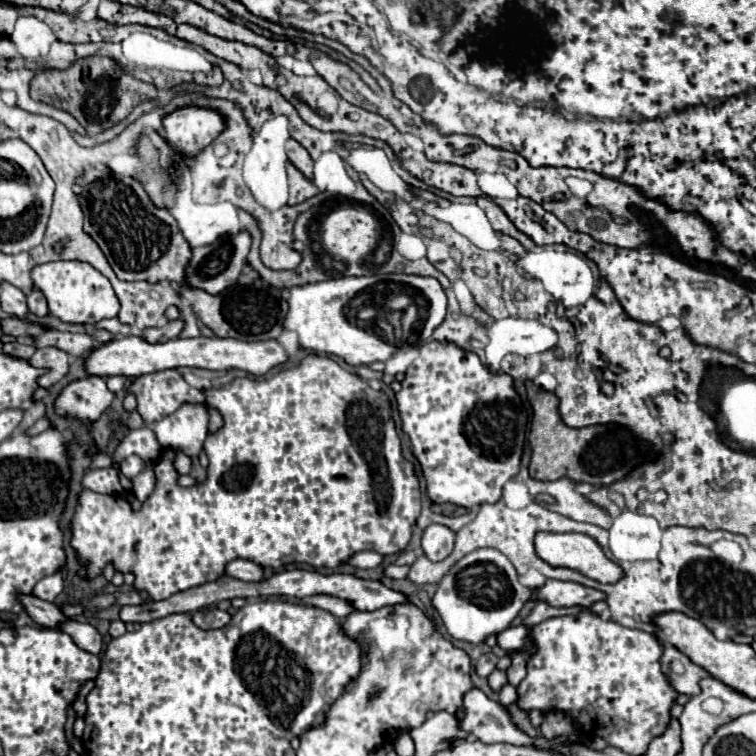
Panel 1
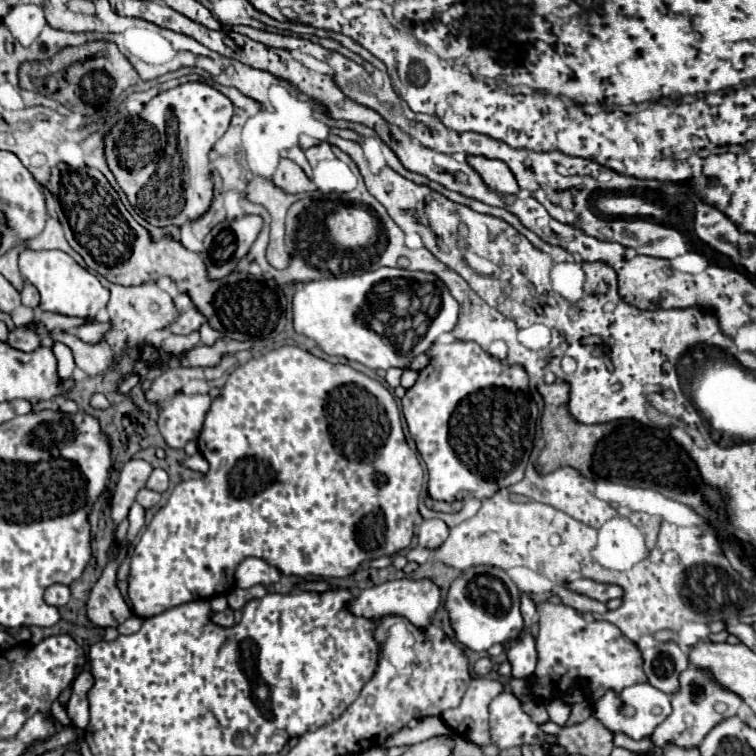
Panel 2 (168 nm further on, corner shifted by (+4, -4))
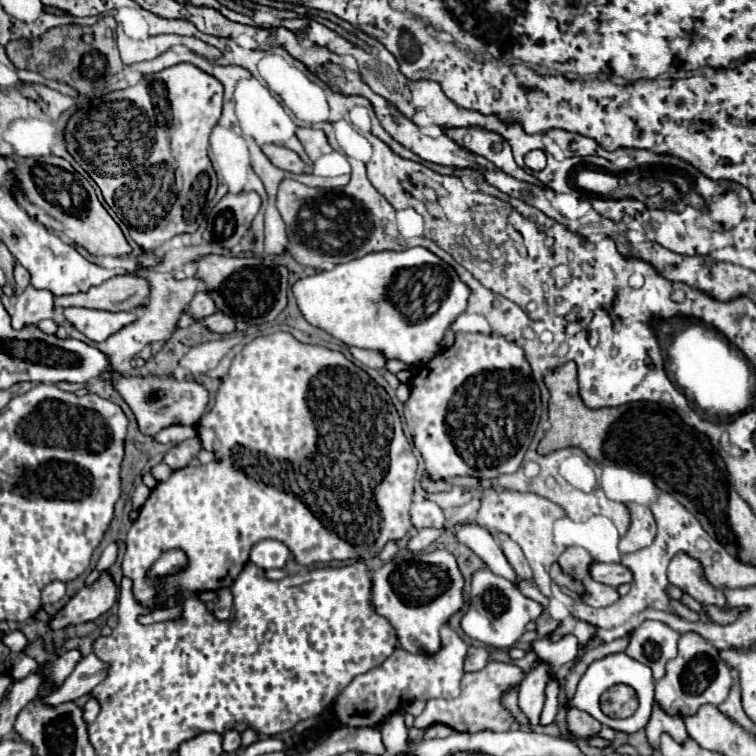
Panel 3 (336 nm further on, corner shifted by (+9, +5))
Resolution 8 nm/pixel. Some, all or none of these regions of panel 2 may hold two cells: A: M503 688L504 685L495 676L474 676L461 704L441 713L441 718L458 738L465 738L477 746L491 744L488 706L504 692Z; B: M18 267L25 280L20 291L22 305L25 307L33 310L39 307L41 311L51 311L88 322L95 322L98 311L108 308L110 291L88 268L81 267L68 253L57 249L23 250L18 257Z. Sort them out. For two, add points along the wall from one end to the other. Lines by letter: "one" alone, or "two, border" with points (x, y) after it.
A: one
B: two, border (25, 281), (30, 282), (35, 287), (39, 295), (38, 306)

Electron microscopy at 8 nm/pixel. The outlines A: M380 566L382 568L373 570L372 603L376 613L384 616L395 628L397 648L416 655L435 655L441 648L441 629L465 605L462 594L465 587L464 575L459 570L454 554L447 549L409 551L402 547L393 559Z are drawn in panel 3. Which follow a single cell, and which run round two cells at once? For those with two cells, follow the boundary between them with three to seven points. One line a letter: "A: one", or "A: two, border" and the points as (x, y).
A: one

